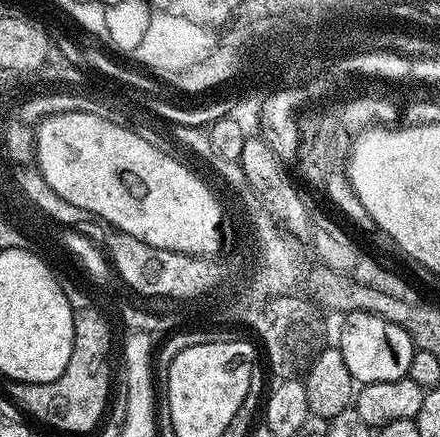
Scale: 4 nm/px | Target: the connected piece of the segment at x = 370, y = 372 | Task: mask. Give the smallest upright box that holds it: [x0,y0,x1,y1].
[339,311,415,383]

